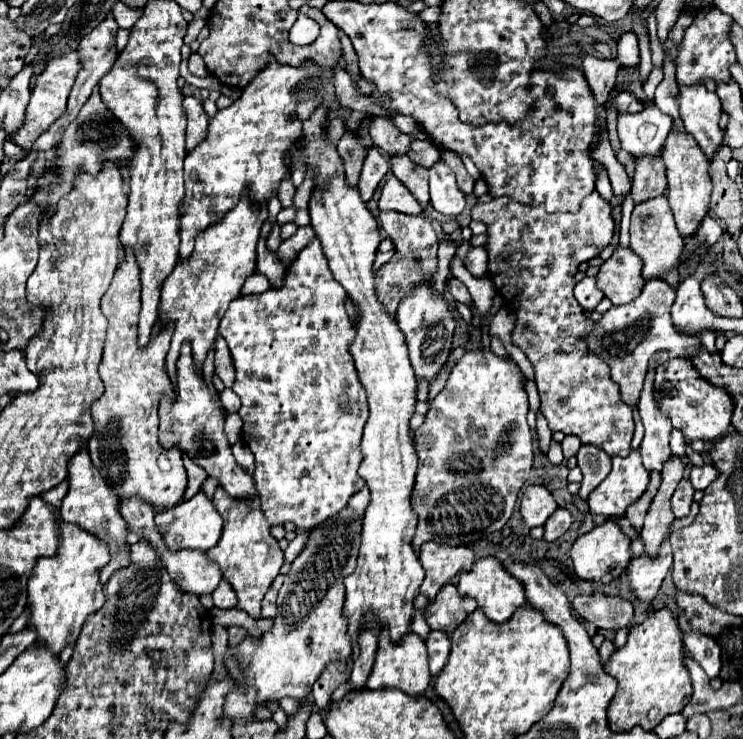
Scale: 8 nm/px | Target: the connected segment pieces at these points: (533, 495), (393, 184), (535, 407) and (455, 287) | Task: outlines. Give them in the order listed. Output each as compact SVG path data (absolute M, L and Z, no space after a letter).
M530 485L520 497L520 513L526 527L540 527L556 511L556 501L544 485Z
M390 177L386 181L386 185L382 187L378 207L380 207L380 211L398 211L398 213L406 213L406 215L418 215L418 213L422 213L422 207L418 205L418 201L394 177Z
M526 379L525 389L528 395L530 410L537 413L540 407L540 398L535 382Z
M452 279L452 295L454 295L456 301L460 301L460 303L464 303L468 307L472 305L472 297L470 297L466 285L462 281L458 281L458 279Z

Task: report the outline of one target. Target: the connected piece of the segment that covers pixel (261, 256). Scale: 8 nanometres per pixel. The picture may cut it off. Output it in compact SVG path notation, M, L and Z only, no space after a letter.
M260 239L258 247L256 247L256 271L266 275L270 279L272 287L280 287L282 285L282 273L286 271L286 267L276 257L276 253L266 247L264 239Z

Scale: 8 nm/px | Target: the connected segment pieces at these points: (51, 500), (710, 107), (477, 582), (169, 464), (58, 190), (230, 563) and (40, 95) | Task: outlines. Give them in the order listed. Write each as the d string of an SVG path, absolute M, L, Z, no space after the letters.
M62 481L60 485L56 485L54 489L50 489L50 491L42 493L40 497L42 497L48 505L60 507L60 503L62 503L62 499L64 499L64 495L66 495L66 493L68 493L68 481Z
M682 85L680 87L678 105L680 105L680 119L684 121L686 131L694 135L694 139L700 145L702 153L708 157L708 161L712 161L714 155L720 151L722 141L724 141L724 131L718 125L720 113L722 113L718 95L716 93L710 93L704 85Z
M482 557L472 565L472 569L462 571L460 581L458 581L458 591L462 595L474 597L478 601L478 607L484 611L484 615L496 623L508 621L510 615L514 613L514 609L526 603L522 583L516 577L512 577L508 573L508 569L494 557Z
M126 253L116 269L112 289L108 289L106 295L102 297L102 313L108 317L108 331L106 331L104 355L100 363L100 377L104 381L106 391L94 403L94 409L92 409L96 429L94 429L94 437L90 437L88 453L92 457L94 467L106 477L108 487L116 493L118 499L136 497L152 505L156 511L166 511L182 503L184 491L186 491L186 469L182 463L182 453L178 453L178 447L164 449L158 443L158 405L162 401L162 395L174 393L164 367L166 349L170 349L170 337L162 337L162 333L154 333L154 337L150 339L150 345L146 345L146 349L138 349L136 345L138 309L140 309L140 273L138 273L134 255Z
M94 89L94 93L86 101L86 105L80 109L76 121L72 121L66 127L58 147L46 153L44 175L42 175L42 179L38 179L38 187L36 187L36 195L34 195L38 205L40 205L40 209L42 209L42 213L46 213L46 211L50 213L54 209L54 205L58 203L58 199L64 197L72 189L74 173L80 167L84 171L98 173L100 161L112 159L112 161L118 163L120 159L128 159L128 155L132 153L130 135L126 133L126 129L122 129L122 125L114 119L114 115L104 107L98 89Z
M218 487L212 503L224 519L224 529L222 529L222 537L220 537L218 545L212 547L206 553L206 557L220 567L224 579L232 585L232 589L238 597L236 607L246 611L250 617L260 619L262 617L260 615L262 597L270 589L274 577L280 573L280 567L284 565L284 551L278 547L278 541L270 535L270 527L268 527L266 519L262 517L262 511L256 509L256 507L260 507L258 499L244 501L244 503L234 501Z
M52 59L46 69L36 77L32 95L30 95L30 103L26 107L26 125L22 129L18 129L18 133L14 133L14 143L20 145L22 149L30 149L32 143L58 119L64 115L66 111L66 101L68 101L68 93L76 81L76 75L80 71L80 61L78 59Z

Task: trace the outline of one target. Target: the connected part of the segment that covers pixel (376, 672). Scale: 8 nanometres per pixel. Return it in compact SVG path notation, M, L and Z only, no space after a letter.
M386 629L380 631L378 639L378 653L376 653L376 663L370 673L370 681L366 687L370 689L400 689L410 697L420 697L430 685L430 671L428 671L428 655L426 655L426 643L414 635L408 633L402 637L402 643L394 645L390 637L386 637Z

